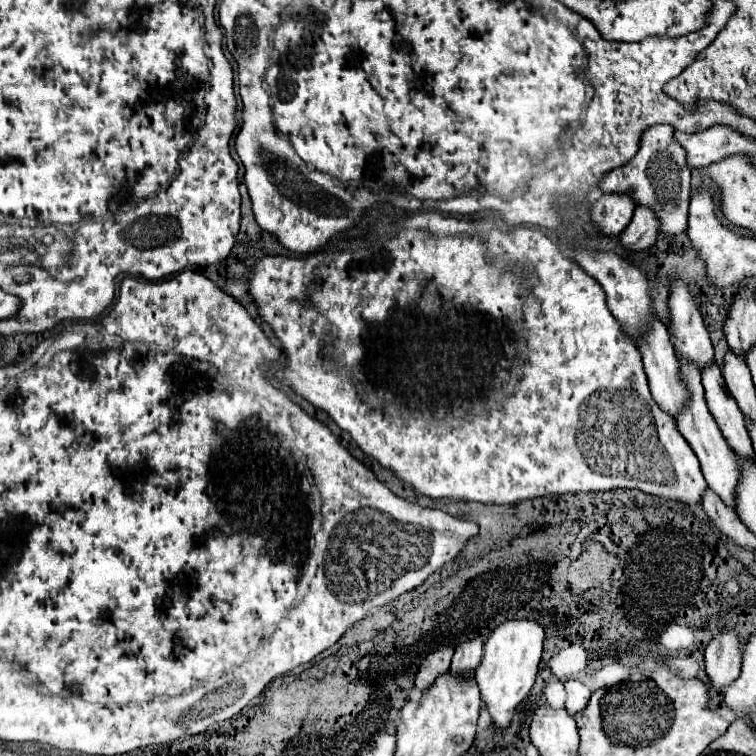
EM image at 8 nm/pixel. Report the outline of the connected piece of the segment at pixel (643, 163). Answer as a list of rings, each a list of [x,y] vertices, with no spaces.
[[[655,125],[643,133],[637,155],[627,165],[607,173],[599,181],[599,189],[603,193],[627,193],[633,197],[635,205],[655,209],[655,217],[659,217],[659,235],[673,241],[677,235],[687,231],[687,207],[691,197],[689,181],[691,169],[687,169],[685,153],[673,139],[671,125]]]

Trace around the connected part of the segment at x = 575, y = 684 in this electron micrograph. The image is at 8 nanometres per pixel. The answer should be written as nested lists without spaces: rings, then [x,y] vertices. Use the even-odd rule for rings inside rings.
[[[567,681],[565,683],[565,689],[567,689],[565,709],[575,717],[577,713],[581,713],[587,707],[587,701],[591,697],[591,691],[585,685],[581,685],[579,681]]]

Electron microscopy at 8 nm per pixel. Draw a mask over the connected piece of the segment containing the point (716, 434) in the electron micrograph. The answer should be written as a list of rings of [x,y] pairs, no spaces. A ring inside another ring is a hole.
[[[681,361],[681,371],[683,371],[683,379],[687,383],[687,387],[691,389],[691,403],[687,405],[687,409],[681,411],[681,415],[677,417],[677,429],[681,431],[681,435],[687,439],[687,443],[691,445],[691,449],[695,451],[699,463],[701,463],[701,471],[705,481],[709,483],[709,489],[715,491],[723,503],[731,509],[735,509],[735,497],[737,497],[737,487],[739,487],[739,477],[741,477],[741,469],[739,469],[739,459],[735,457],[735,453],[731,453],[731,447],[727,445],[727,441],[723,439],[713,415],[707,409],[707,403],[703,399],[703,385],[701,385],[701,373],[687,361]]]

